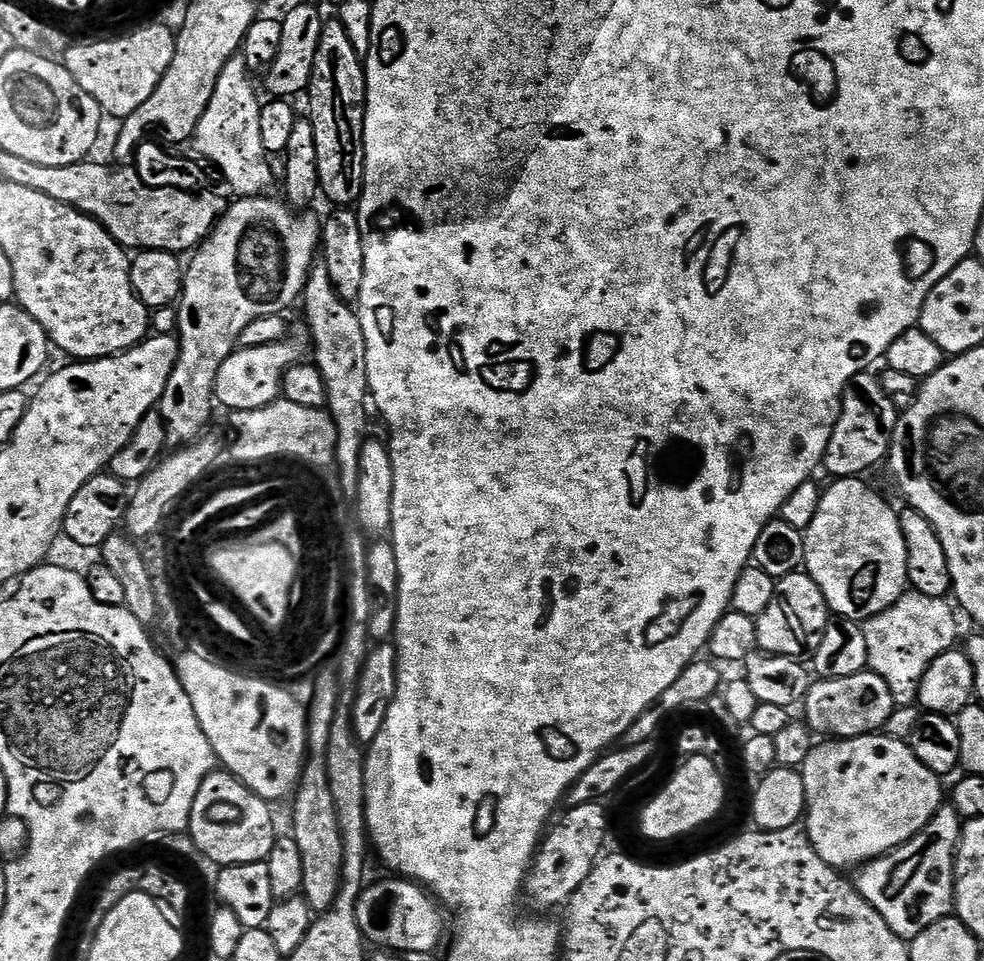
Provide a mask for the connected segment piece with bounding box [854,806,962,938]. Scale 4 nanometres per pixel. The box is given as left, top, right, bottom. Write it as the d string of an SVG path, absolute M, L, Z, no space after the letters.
M941 806L932 821L915 838L877 860L869 860L855 873L855 888L886 920L894 934L911 938L922 934L926 926L934 926L934 922L953 915L956 902L956 850L960 843L961 827L960 813L952 806Z

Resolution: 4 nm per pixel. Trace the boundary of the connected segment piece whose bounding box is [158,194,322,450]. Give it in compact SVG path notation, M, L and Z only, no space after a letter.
M265 194L236 198L231 202L233 204L229 208L227 205L223 209L211 234L191 253L192 261L186 264L184 291L180 293L178 301L180 353L158 405L160 417L166 426L168 444L176 450L195 444L205 435L204 427L214 409L218 370L222 362L226 362L226 358L237 351L242 330L263 316L287 313L287 308L303 297L308 273L317 263L318 249L322 244L321 217L301 214L283 199L275 200L272 194Z

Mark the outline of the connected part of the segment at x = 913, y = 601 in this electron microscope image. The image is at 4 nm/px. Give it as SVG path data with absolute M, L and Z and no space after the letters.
M907 591L892 607L882 614L867 617L861 628L866 634L868 665L888 683L889 695L895 698L897 707L911 707L918 699L921 679L932 661L946 651L953 649L958 636L958 617L955 607L945 597L930 598L921 592Z

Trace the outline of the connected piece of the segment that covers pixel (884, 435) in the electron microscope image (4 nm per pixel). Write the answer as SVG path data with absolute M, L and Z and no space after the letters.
M861 374L853 378L840 402L840 417L826 446L823 471L828 471L832 478L863 477L875 464L883 465L892 446L897 419L898 409L890 402L875 375Z

